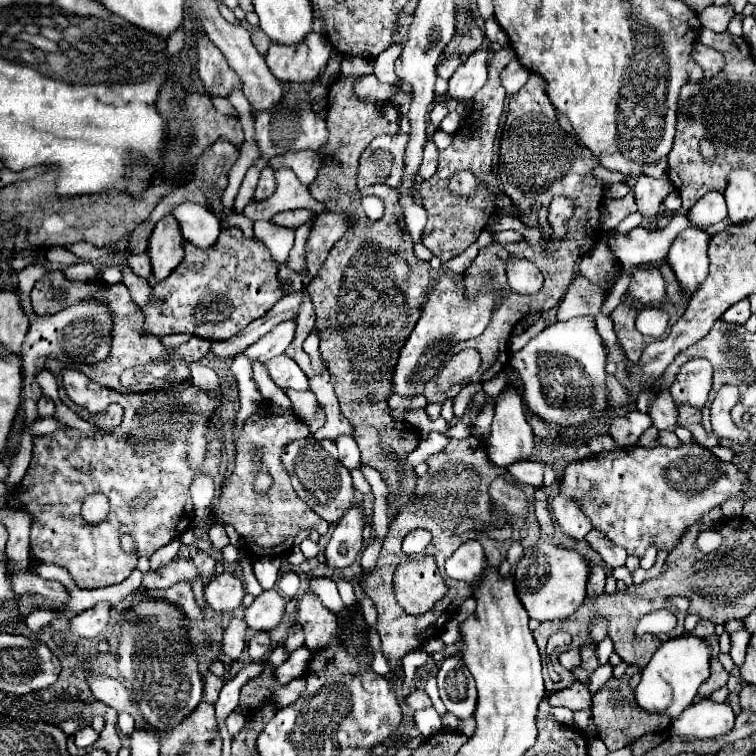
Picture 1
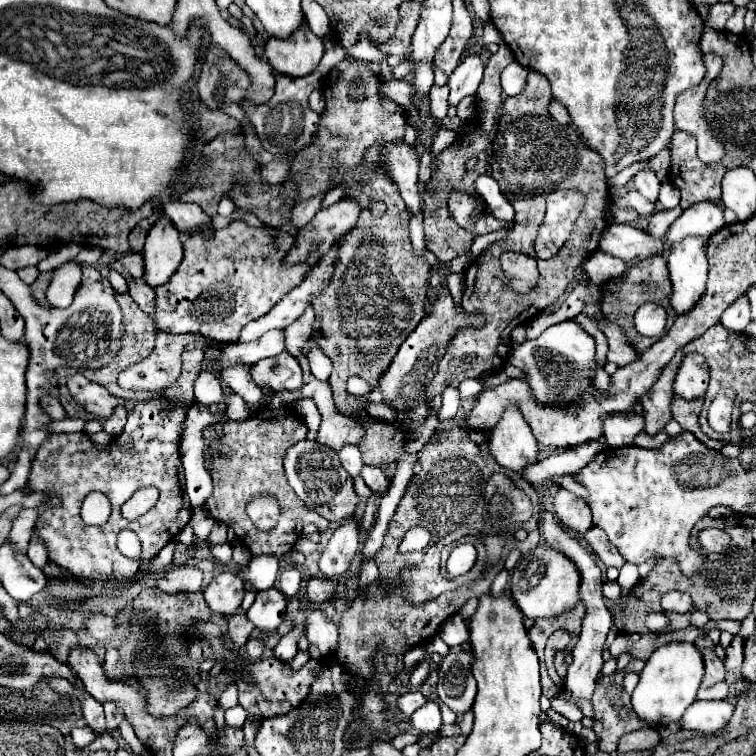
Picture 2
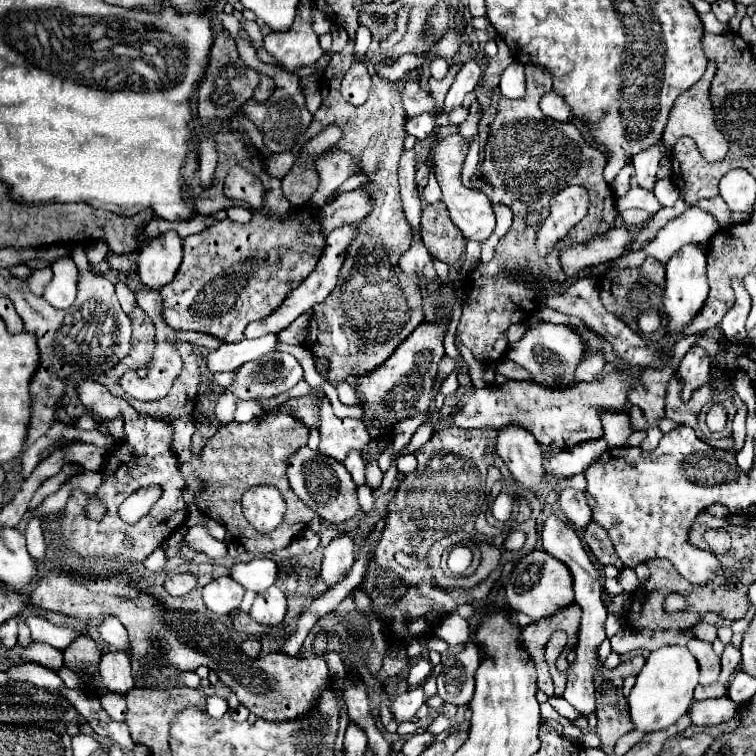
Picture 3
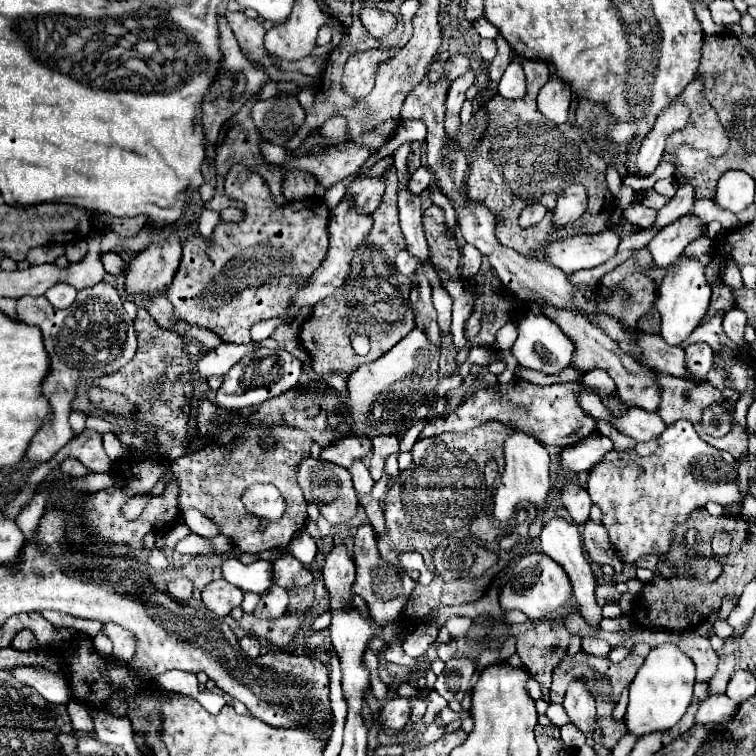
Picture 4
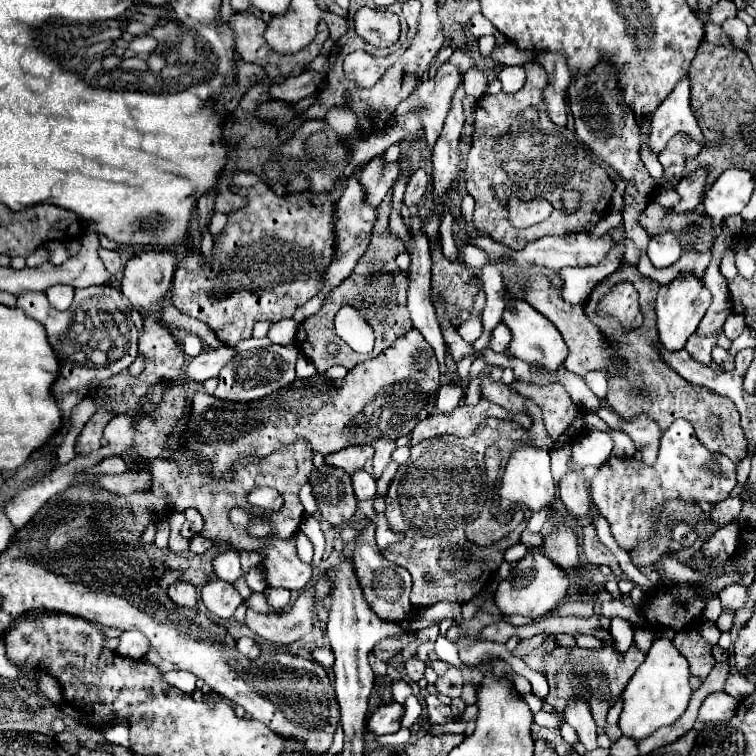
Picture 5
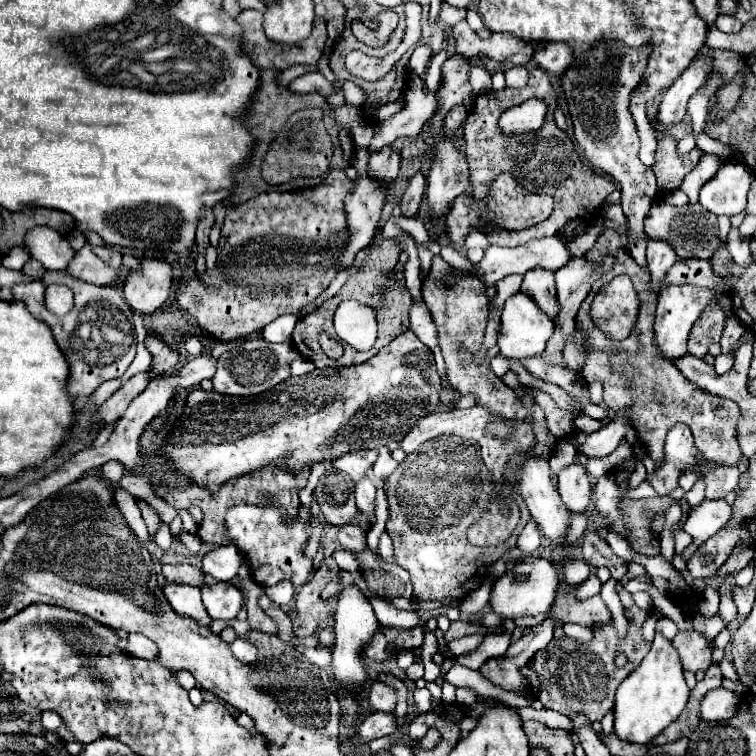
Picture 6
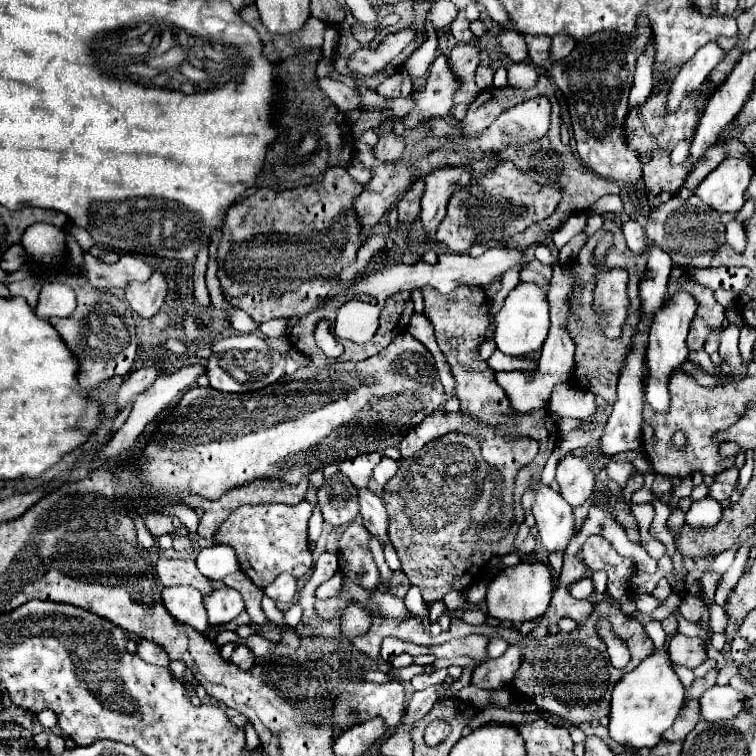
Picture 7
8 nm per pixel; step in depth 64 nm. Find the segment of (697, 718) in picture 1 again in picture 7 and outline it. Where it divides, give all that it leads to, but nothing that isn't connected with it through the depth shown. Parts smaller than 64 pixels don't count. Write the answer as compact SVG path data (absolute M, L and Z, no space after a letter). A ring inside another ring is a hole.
M712 686L704 696L700 698L700 712L702 718L708 722L718 720L730 720L738 716L740 710L744 710L744 694L728 686Z

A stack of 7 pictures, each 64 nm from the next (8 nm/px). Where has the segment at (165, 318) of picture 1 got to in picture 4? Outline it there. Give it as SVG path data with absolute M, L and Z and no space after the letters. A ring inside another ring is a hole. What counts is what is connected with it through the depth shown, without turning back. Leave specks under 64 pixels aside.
M236 164L230 168L224 190L230 198L238 198L244 202L244 220L218 224L210 236L212 240L204 240L200 234L190 236L182 246L182 260L170 288L166 290L166 296L174 304L176 318L210 328L220 336L222 342L248 344L252 340L252 324L266 318L290 318L288 308L296 292L306 286L308 276L312 276L312 272L326 258L330 210L318 196L278 206L272 200L270 188L260 178L260 174L250 172L244 164Z

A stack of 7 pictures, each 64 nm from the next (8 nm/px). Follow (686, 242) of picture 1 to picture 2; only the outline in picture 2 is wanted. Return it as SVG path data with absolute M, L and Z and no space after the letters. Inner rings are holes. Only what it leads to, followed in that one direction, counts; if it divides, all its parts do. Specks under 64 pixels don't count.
M706 238L682 240L668 254L668 272L672 282L670 306L676 316L688 314L706 290L708 260L706 260Z

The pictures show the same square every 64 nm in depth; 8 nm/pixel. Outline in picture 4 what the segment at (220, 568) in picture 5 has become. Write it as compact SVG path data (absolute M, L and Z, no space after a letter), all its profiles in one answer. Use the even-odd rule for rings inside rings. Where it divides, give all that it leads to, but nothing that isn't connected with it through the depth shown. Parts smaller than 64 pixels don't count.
M226 558L222 562L222 578L244 592L262 594L272 586L272 564L266 560L256 560L246 566L238 558Z

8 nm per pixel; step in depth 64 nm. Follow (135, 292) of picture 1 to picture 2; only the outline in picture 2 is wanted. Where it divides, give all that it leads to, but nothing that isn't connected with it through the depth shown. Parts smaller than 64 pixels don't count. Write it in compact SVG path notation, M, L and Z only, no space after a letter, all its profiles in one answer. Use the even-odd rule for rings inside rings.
M142 278L130 280L128 286L130 286L130 296L132 296L132 300L134 300L145 313L152 315L155 310L156 302L154 289L148 288L148 284L144 284Z

